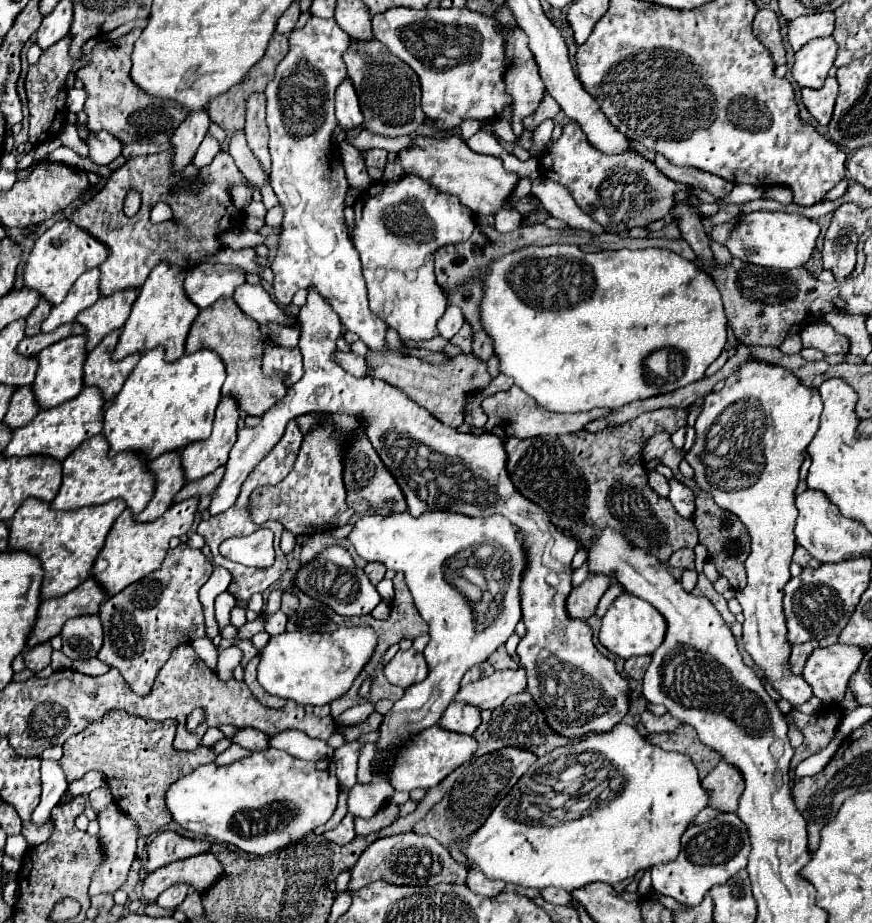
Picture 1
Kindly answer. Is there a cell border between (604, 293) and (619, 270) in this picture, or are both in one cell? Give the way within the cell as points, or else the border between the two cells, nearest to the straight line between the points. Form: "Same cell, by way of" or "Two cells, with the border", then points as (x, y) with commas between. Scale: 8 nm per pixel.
Same cell, by way of (619, 286)

